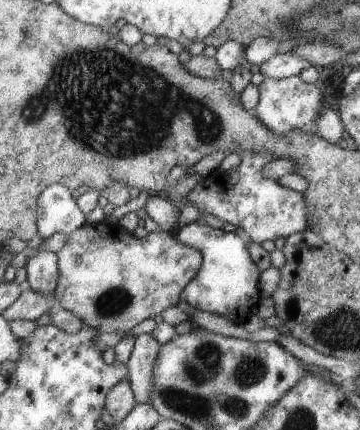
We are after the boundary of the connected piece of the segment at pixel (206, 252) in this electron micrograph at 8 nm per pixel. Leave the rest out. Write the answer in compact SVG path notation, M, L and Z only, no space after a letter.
M196 220L181 228L176 228L173 237L178 242L201 252L199 269L196 276L180 291L180 302L189 304L195 310L224 316L236 325L242 325L256 312L259 304L254 304L254 302L258 298L258 274L260 272L250 260L246 246L242 244L238 236L222 229L209 228L202 220Z

